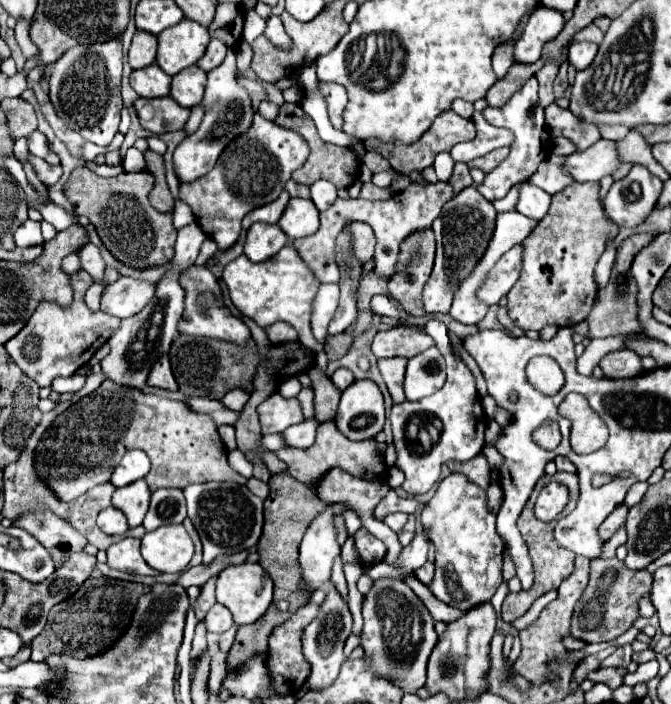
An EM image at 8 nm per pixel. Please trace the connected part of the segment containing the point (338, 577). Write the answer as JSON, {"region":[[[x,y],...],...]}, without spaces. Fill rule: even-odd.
{"region":[[[338,556],[335,559],[332,569],[332,578],[330,578],[332,582],[334,582],[334,586],[338,588],[338,592],[342,592],[342,596],[346,598],[346,580],[344,580],[344,572],[342,572],[342,561],[341,557]]]}

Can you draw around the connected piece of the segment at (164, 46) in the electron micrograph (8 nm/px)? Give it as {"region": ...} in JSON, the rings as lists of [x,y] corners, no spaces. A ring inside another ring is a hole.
{"region":[[[184,18],[176,28],[160,32],[156,64],[164,68],[166,74],[174,76],[184,68],[194,66],[204,56],[208,42],[208,30]]]}

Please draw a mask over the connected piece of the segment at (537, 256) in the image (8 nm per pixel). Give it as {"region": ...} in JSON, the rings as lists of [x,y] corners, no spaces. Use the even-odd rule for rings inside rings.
{"region":[[[600,182],[570,184],[552,196],[548,214],[524,240],[522,272],[518,282],[506,294],[508,316],[522,330],[542,330],[544,326],[574,326],[592,310],[598,286],[594,282],[594,266],[608,240],[618,236],[618,226],[608,222],[600,198]]]}

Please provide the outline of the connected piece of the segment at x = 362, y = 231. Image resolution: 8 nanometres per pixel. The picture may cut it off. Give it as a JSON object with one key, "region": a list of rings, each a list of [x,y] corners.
{"region":[[[354,222],[352,234],[354,234],[354,256],[358,256],[362,262],[368,262],[374,254],[374,246],[376,246],[372,228],[368,228],[368,224],[364,224],[364,222]]]}

